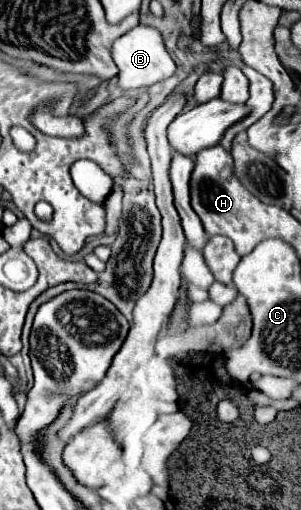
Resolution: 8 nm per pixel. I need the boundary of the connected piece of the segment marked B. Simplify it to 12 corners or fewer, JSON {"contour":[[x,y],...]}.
{"contour":[[136,25],[112,45],[122,89],[176,71],[162,33]]}

